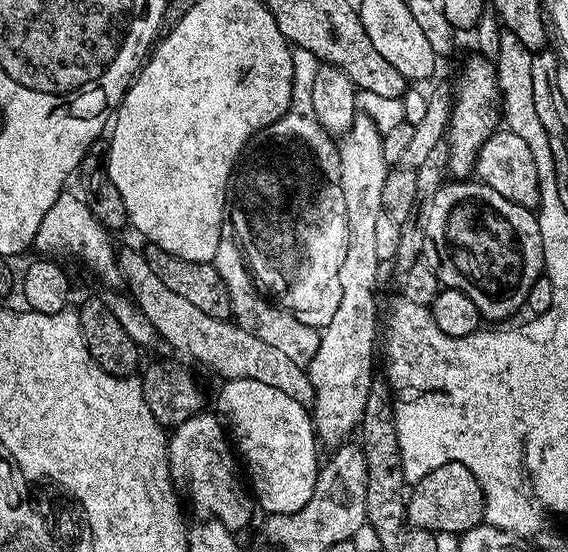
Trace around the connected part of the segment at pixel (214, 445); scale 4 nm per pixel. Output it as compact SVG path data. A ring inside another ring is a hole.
M201 410L171 429L168 437L168 465L173 481L188 491L188 500L197 517L214 518L232 533L239 533L252 520L254 496L245 477L236 473L238 456L219 415Z

